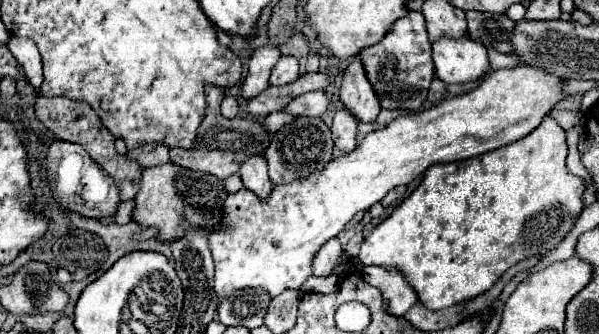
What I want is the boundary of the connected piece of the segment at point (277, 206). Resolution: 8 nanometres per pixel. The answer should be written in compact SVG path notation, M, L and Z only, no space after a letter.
M520 64L518 68L506 68L490 72L484 82L472 92L442 100L440 104L410 116L400 116L390 122L386 128L370 132L362 144L358 144L352 152L342 154L328 162L316 174L296 178L290 184L278 184L272 188L268 200L258 198L254 192L242 188L236 194L228 194L222 206L222 222L220 226L208 232L208 246L212 250L212 258L216 264L216 294L218 302L228 300L234 292L244 288L262 288L270 296L278 296L284 290L298 290L304 280L312 274L312 258L318 248L338 236L344 226L358 214L370 210L376 202L380 202L392 188L406 186L424 174L434 164L448 164L466 160L496 148L502 148L510 142L524 138L532 132L542 118L548 114L552 106L562 98L562 78L548 74L544 70L532 68L528 64Z

